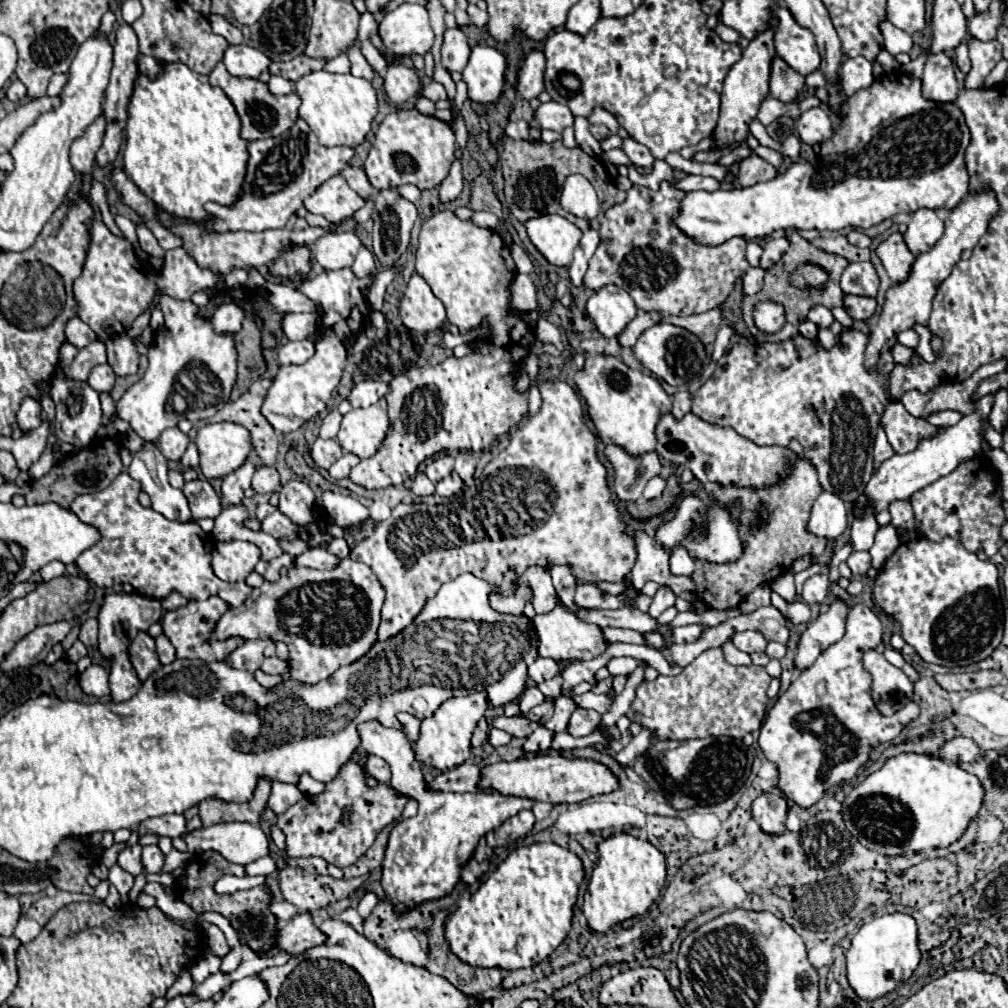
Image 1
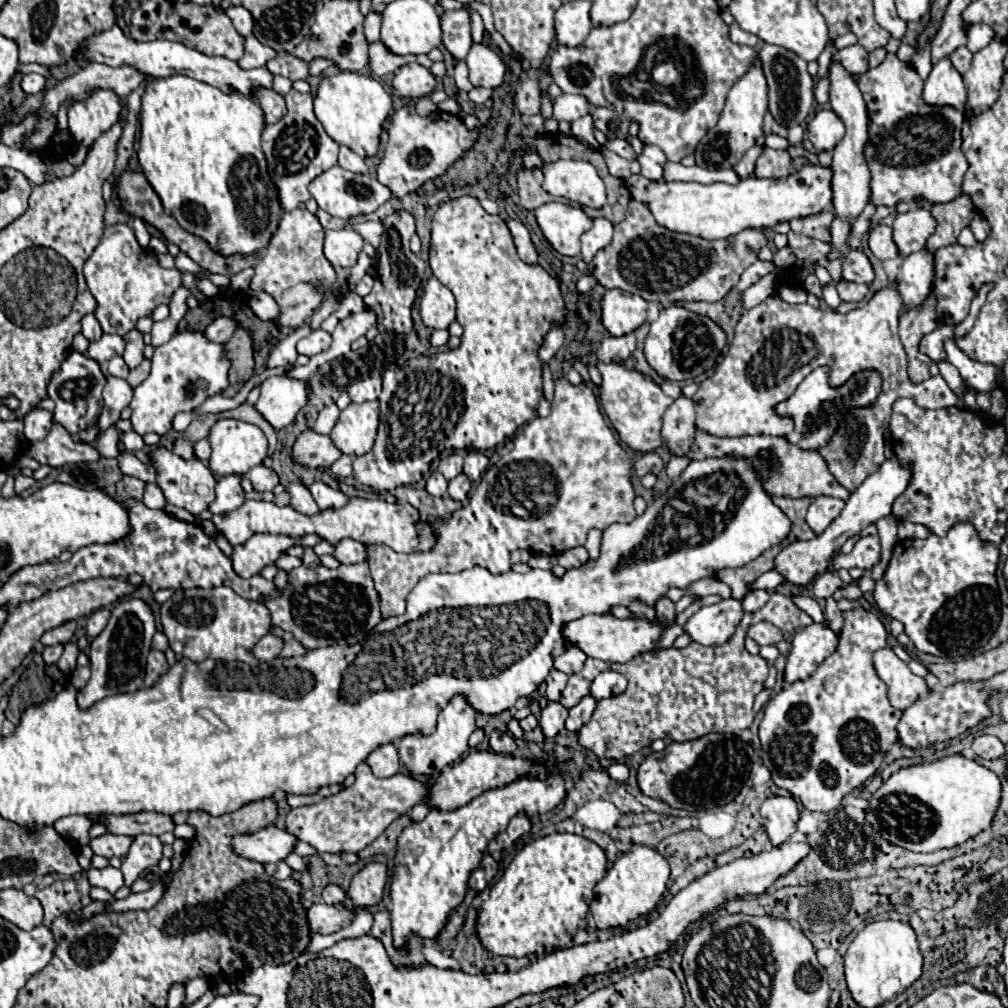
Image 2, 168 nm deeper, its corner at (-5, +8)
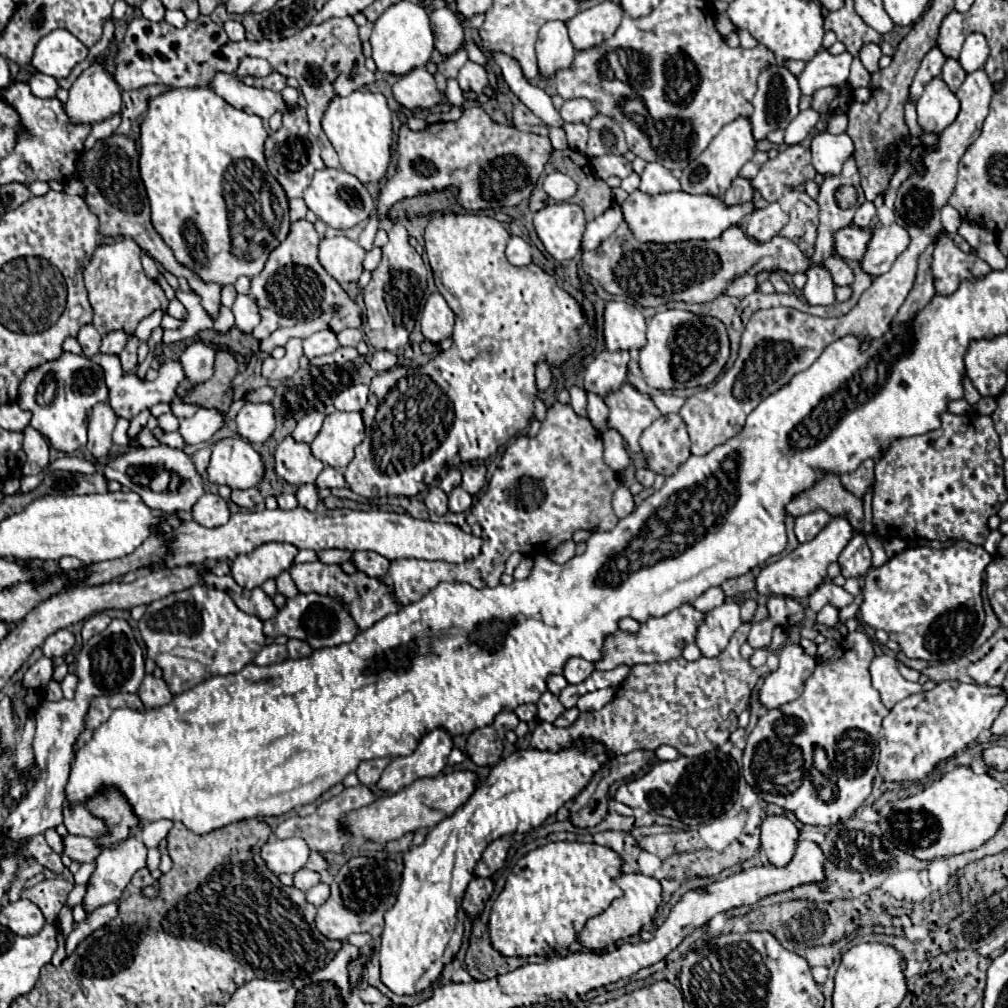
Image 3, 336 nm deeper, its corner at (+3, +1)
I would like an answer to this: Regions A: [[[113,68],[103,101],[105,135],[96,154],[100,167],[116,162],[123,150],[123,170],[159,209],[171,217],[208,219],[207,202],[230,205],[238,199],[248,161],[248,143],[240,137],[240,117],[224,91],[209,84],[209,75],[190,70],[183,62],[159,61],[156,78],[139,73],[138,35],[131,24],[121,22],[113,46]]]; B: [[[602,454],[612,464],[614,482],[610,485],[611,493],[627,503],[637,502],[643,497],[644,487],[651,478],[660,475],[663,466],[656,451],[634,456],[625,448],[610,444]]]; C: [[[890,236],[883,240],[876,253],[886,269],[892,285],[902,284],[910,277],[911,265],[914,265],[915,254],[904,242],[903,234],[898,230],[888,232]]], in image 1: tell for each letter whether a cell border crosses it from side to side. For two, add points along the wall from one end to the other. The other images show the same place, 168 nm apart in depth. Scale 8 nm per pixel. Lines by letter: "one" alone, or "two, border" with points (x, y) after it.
A: two, border (139, 73), (133, 82), (131, 95), (126, 105), (127, 117), (123, 131), (122, 149)
B: one
C: one

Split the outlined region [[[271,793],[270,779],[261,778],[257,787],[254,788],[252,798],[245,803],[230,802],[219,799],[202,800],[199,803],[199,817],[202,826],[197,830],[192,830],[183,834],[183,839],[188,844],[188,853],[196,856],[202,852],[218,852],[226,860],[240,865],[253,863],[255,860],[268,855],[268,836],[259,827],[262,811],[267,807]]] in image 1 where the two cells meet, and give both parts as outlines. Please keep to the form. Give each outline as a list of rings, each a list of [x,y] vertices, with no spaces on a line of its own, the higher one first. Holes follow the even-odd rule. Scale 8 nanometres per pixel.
[[[261,778],[254,788],[252,798],[245,803],[230,802],[219,799],[202,800],[199,803],[199,817],[203,826],[211,824],[246,822],[259,825],[262,811],[267,807],[271,793],[270,779]]]
[[[230,822],[211,824],[209,827],[200,826],[197,830],[192,830],[183,834],[183,839],[188,844],[188,853],[196,856],[202,852],[218,852],[226,860],[240,865],[253,863],[255,860],[268,855],[268,836],[263,832],[259,825],[249,824],[246,822]]]

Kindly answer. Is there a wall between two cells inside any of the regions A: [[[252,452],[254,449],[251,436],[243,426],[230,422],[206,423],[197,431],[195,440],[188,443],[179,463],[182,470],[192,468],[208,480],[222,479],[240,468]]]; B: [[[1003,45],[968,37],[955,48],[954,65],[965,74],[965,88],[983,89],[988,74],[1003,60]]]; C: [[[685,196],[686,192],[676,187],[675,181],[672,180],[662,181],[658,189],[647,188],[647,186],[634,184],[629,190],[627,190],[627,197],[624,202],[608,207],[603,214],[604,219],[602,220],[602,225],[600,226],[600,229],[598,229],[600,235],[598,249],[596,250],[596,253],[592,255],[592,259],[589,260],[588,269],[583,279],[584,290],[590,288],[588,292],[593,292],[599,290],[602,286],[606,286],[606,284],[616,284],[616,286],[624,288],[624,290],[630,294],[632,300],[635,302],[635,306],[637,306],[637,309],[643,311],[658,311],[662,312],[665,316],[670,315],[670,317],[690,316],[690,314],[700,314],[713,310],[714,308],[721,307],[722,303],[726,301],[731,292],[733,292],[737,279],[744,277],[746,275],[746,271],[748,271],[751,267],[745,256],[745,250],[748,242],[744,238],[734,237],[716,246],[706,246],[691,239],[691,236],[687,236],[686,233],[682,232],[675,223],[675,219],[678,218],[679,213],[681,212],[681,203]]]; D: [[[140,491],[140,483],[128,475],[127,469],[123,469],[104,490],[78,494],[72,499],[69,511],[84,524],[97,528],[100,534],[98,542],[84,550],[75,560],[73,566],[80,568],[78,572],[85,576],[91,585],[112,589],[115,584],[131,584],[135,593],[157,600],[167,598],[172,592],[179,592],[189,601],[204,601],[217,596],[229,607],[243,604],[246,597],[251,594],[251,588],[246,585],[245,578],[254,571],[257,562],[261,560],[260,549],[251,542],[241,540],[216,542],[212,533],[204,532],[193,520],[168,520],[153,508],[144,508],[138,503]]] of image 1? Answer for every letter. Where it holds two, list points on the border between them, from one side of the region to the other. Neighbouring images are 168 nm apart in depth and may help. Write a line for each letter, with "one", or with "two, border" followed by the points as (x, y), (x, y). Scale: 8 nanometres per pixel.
A: two, border (193, 441), (198, 453), (198, 468), (200, 471)
B: two, border (966, 40), (970, 61), (970, 68), (967, 74)
C: one
D: two, border (216, 542), (212, 548), (210, 559), (213, 573), (225, 581), (244, 582)

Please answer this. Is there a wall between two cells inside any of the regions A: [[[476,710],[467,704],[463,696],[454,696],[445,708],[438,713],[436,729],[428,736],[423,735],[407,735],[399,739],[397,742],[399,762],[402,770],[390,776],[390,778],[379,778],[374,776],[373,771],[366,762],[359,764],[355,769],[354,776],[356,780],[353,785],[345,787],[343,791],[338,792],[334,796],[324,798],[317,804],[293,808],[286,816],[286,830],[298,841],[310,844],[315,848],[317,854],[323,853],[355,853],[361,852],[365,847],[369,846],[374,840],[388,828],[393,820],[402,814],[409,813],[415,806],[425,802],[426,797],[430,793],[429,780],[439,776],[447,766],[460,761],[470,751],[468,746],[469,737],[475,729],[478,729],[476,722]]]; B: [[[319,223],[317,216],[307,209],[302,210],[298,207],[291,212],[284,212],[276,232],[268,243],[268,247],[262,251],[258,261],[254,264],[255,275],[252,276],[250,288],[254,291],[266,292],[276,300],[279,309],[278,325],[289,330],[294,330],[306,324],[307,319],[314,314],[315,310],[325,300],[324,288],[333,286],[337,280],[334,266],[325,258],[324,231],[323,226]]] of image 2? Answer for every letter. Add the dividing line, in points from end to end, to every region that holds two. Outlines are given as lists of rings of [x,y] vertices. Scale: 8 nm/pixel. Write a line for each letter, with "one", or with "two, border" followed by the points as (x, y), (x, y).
A: two, border (402, 770), (415, 776), (428, 780)
B: one

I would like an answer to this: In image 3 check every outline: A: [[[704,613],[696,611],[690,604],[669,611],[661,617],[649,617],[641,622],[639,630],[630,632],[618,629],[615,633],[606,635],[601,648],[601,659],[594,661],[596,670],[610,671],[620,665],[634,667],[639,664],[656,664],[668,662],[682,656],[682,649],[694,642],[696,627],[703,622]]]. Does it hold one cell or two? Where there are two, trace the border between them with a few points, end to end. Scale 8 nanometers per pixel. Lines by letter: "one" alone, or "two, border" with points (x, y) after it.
A: one

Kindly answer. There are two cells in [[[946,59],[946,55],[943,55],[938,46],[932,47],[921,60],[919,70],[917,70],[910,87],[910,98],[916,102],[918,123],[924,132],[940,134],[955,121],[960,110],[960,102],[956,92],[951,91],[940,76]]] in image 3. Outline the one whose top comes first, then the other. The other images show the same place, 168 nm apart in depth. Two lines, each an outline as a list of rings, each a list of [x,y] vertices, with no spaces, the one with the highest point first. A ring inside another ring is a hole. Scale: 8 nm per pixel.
[[[938,46],[932,47],[921,60],[919,70],[915,74],[914,81],[910,87],[910,98],[915,101],[919,99],[924,91],[926,83],[929,83],[933,77],[940,76],[943,64],[947,59]]]
[[[941,76],[926,83],[922,95],[915,102],[918,123],[924,132],[940,134],[955,121],[960,110],[956,92],[949,89]]]

